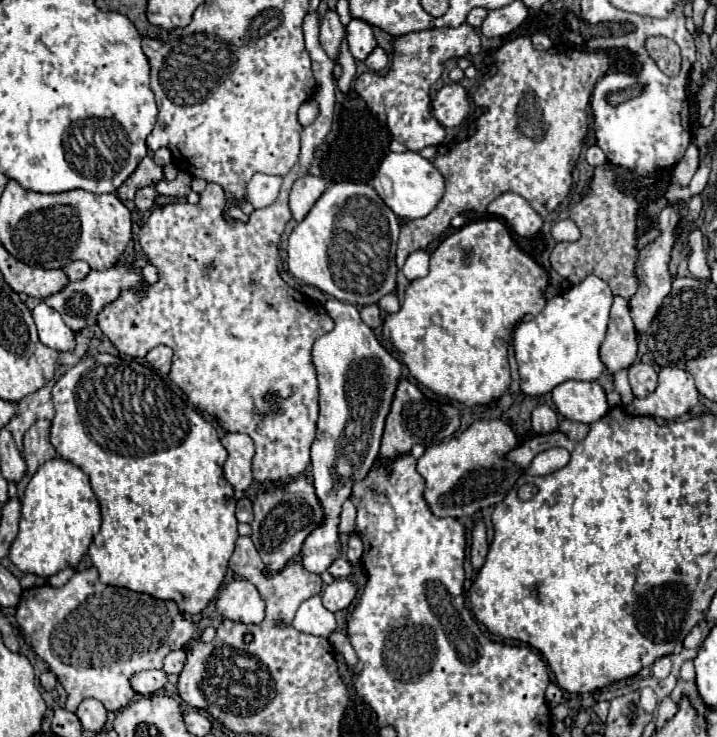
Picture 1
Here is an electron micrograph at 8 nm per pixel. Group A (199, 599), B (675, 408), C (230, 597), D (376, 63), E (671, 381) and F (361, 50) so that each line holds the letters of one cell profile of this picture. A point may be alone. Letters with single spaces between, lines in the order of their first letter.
A
B E
C
D
F

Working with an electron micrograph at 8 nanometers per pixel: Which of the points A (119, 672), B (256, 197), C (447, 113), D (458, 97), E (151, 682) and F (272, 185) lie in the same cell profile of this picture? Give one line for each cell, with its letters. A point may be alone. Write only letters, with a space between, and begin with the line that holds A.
A
B F
C D
E

